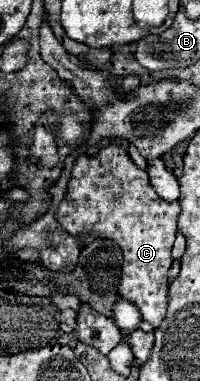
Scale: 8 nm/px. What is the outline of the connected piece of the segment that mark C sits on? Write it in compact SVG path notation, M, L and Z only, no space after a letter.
M110 144L98 156L92 156L92 158L80 156L76 160L76 164L72 168L72 178L70 178L68 192L66 192L60 208L58 208L58 222L70 234L88 236L84 244L88 244L96 236L116 240L116 244L122 248L122 254L124 254L118 294L124 300L136 304L136 308L140 310L142 318L156 328L164 320L164 314L166 314L166 308L168 308L168 288L170 288L168 272L172 268L172 254L170 254L170 250L172 250L174 236L176 236L178 212L180 212L178 202L172 202L172 204L164 202L152 190L148 174L144 170L136 168L136 164L130 160L128 152L124 148L120 148L120 146Z

